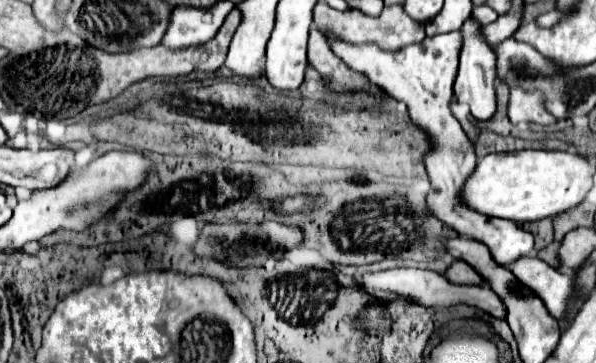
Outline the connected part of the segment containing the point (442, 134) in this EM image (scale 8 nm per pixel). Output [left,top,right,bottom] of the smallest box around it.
[327,30,533,266]

